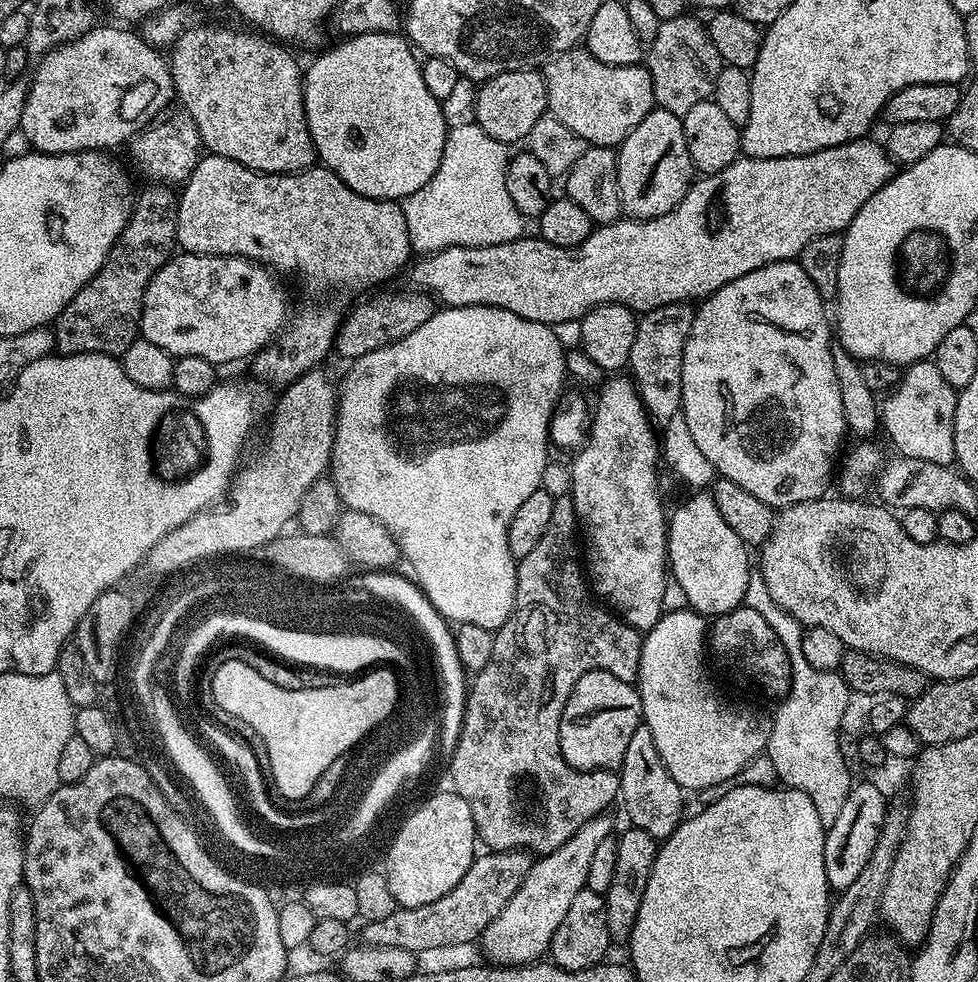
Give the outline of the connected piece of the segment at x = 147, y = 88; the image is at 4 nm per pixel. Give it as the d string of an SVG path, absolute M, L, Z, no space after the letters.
M97 26L82 34L78 39L70 41L68 44L59 44L57 48L52 48L44 53L35 61L34 71L31 73L32 80L28 84L28 93L26 94L26 106L22 106L22 118L20 119L19 129L24 131L26 138L29 139L31 147L38 152L46 154L66 154L67 152L91 152L93 150L116 150L120 143L131 141L132 137L138 132L143 132L149 124L153 123L161 115L160 112L168 103L173 103L174 89L172 87L172 70L167 59L164 60L159 51L153 48L141 35L127 32L127 27L116 26L120 28L103 28Z

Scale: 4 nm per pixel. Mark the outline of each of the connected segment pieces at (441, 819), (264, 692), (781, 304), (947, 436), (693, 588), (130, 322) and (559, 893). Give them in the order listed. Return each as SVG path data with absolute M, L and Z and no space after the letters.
M454 790L447 791L430 797L425 804L421 803L417 807L417 816L412 816L412 820L405 826L395 844L395 849L391 851L391 857L386 861L390 894L394 894L399 907L417 908L442 898L450 890L454 890L458 882L462 882L466 870L470 870L472 861L478 855L476 823L470 814L470 806L466 806L466 798L462 798Z
M228 660L218 666L213 676L212 692L216 704L242 718L246 726L254 726L258 734L262 734L266 754L270 758L270 770L274 770L274 786L286 798L300 799L310 793L322 772L330 766L330 762L339 756L351 753L351 748L360 739L367 737L373 720L380 720L383 712L390 706L390 694L394 692L394 684L384 672L365 672L357 675L349 684L337 682L321 689L283 688L258 674L258 670L246 666L246 662Z
M776 260L758 270L750 270L750 274L742 274L742 278L734 278L734 282L723 284L717 292L703 297L699 307L695 309L696 317L690 326L690 334L686 338L684 347L682 402L680 403L686 418L686 426L690 426L690 435L693 436L694 442L698 442L698 450L702 450L702 454L706 454L710 462L714 462L717 473L723 479L738 482L742 490L750 490L754 498L766 502L773 510L789 508L798 502L820 499L829 491L828 483L831 480L833 483L834 469L841 455L840 443L843 442L844 436L846 437L846 425L842 414L842 394L838 391L838 378L834 374L834 358L832 357L834 336L830 331L830 316L824 313L826 301L820 297L818 290L814 290L814 282L806 278L806 270L802 270L799 262Z
M931 359L907 365L895 388L883 397L880 410L883 431L888 431L895 451L902 456L922 458L922 462L951 465L956 459L954 410L957 395L957 389L942 378L938 366Z
M700 490L685 504L671 509L668 520L668 567L671 579L684 595L683 603L691 611L705 618L715 618L744 603L750 569L749 549L730 530L726 518L718 511L714 498L707 491Z
M165 185L148 187L135 197L127 225L109 250L98 274L56 317L52 329L59 355L100 353L118 358L129 348L130 342L138 338L145 291L154 274L172 258L177 247L175 193Z
M601 814L570 838L558 850L543 853L533 863L532 869L526 874L524 885L506 902L502 914L486 926L482 937L484 952L489 956L491 963L496 966L515 966L530 964L541 959L540 956L552 947L554 930L562 926L562 918L566 918L566 910L570 910L570 902L578 895L578 890L586 886L586 873L590 871L590 861L594 849L600 840L613 835L611 815Z

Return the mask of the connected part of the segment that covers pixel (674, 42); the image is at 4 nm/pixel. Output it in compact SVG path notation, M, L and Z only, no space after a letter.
M685 14L660 21L658 35L646 48L646 67L654 82L657 105L683 118L686 110L711 97L714 82L718 82L718 74L726 65L714 42L710 42L707 27Z

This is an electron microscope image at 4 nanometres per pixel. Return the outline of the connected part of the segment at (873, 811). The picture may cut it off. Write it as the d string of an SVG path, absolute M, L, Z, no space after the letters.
M867 782L853 783L834 826L830 826L824 833L824 865L829 889L839 893L857 880L858 873L866 866L870 854L874 854L874 845L878 843L878 834L889 807L889 801L877 787Z

